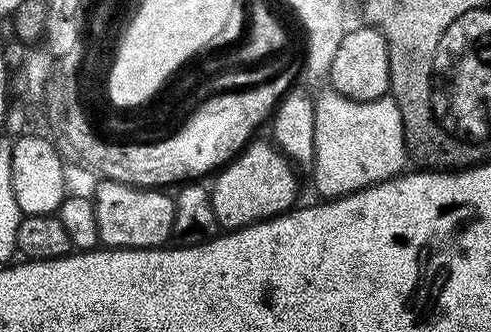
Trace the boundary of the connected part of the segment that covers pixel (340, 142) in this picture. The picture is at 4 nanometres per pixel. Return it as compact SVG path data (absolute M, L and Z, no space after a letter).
M327 89L323 96L315 99L315 158L313 168L315 167L315 187L320 191L324 200L340 199L343 195L352 195L354 191L360 191L366 187L371 187L375 183L383 183L386 179L394 179L396 175L404 170L403 167L409 163L409 152L407 149L407 138L403 136L403 118L401 109L396 105L394 98L384 97L374 99L373 101L357 101L344 95L338 95L333 89Z

